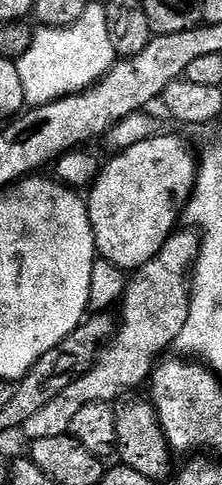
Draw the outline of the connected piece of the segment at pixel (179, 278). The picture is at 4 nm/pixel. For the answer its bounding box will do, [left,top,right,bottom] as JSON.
[20,228,200,442]

